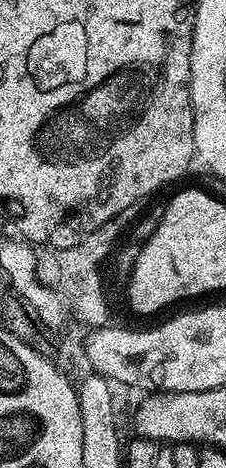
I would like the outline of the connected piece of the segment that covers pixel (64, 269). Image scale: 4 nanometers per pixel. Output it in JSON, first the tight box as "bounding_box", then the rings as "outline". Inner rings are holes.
{"bounding_box":[37,201,142,329],"outline":[[[137,201],[126,210],[121,210],[113,219],[108,219],[103,226],[90,229],[83,240],[77,244],[49,250],[37,257],[37,277],[41,284],[63,295],[69,301],[70,311],[75,311],[76,318],[89,328],[99,329],[109,323],[109,306],[103,288],[101,266],[108,258],[113,244],[128,224],[133,223],[141,212],[142,203]]]}

